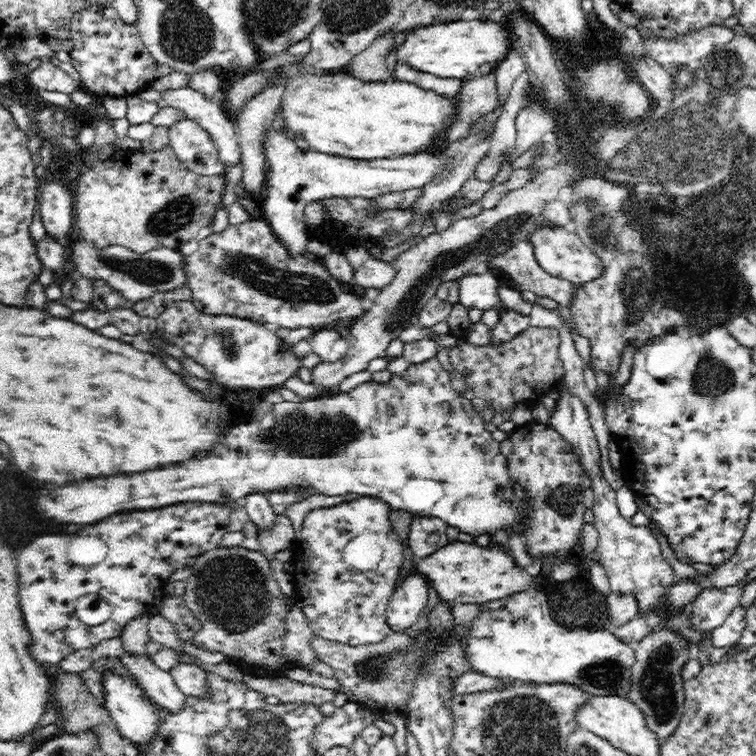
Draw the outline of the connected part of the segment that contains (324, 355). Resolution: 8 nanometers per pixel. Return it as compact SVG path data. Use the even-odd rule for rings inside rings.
M334 328L318 331L309 341L312 351L320 357L320 362L343 362L349 351L348 339L340 335Z

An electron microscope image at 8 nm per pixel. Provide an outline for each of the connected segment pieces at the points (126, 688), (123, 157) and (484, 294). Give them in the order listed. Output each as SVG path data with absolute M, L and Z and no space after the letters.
M112 675L106 685L107 710L123 736L130 739L131 742L148 740L148 736L152 736L152 732L157 730L156 711L152 710L152 705L140 695L140 689L136 685L132 685L128 679L118 679L116 675Z
M145 150L122 153L99 162L93 169L81 175L76 184L75 220L79 242L92 245L102 252L112 245L120 245L136 252L148 252L154 248L180 248L199 238L202 228L212 224L215 211L226 188L225 176L201 176L176 158L173 151L150 152Z
M485 270L469 273L458 280L459 303L467 309L501 310L498 296L501 280Z

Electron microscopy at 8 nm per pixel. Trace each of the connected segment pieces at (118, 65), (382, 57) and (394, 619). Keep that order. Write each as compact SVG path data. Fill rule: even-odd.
M92 4L75 12L72 17L72 32L69 38L74 41L71 63L81 74L87 88L96 96L131 96L142 88L151 86L154 81L155 65L151 52L146 48L144 38L135 25L127 24L120 16L119 9L112 4Z
M391 36L380 38L355 56L345 68L352 77L366 83L387 83L392 74L386 67L386 56L394 45Z
M414 565L401 586L396 587L387 608L387 619L395 632L412 626L428 606L431 580Z

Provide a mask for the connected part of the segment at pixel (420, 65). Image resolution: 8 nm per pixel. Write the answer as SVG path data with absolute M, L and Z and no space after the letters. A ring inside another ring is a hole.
M480 19L459 20L445 24L434 24L414 30L406 36L402 44L396 46L397 62L412 70L435 74L440 78L463 79L467 74L476 75L478 68L486 62L497 63L512 45L512 40L502 24Z

